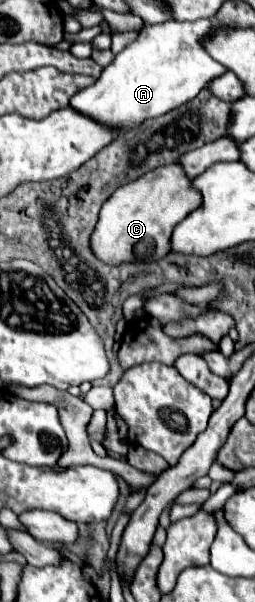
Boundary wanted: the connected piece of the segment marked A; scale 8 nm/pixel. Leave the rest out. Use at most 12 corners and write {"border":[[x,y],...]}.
{"border":[[214,19],[144,25],[70,99],[130,131],[228,71],[204,41]]}

